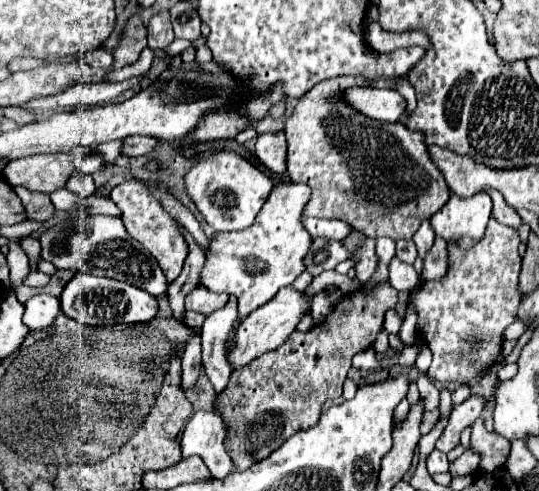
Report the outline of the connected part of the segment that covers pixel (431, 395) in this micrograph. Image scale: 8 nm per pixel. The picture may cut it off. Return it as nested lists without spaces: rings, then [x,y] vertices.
[[[420,375],[420,379],[417,380],[417,386],[420,395],[424,397],[424,409],[434,409],[438,405],[438,399],[440,399],[440,391],[438,387],[432,383],[432,379]]]

